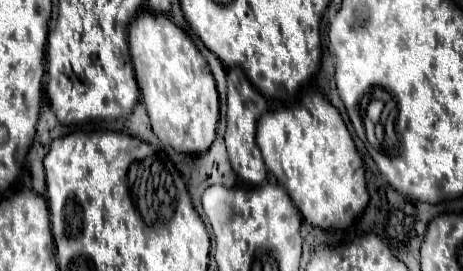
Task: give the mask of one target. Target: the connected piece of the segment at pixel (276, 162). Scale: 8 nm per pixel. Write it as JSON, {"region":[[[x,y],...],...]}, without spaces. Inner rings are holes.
{"region":[[[310,92],[294,108],[268,112],[256,134],[266,170],[286,188],[306,222],[322,230],[346,230],[366,208],[364,164],[338,110],[320,92]]]}

